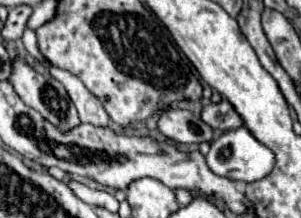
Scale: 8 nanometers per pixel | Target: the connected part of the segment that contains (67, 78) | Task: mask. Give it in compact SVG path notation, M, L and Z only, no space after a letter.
M44 62L44 64L46 64L46 70L56 80L60 80L64 84L64 88L66 88L70 100L74 102L82 122L88 122L88 124L94 124L94 126L108 126L108 122L110 122L108 112L104 110L102 102L84 86L84 82L78 76L74 76L72 72L62 70L62 68L58 68L50 62Z

